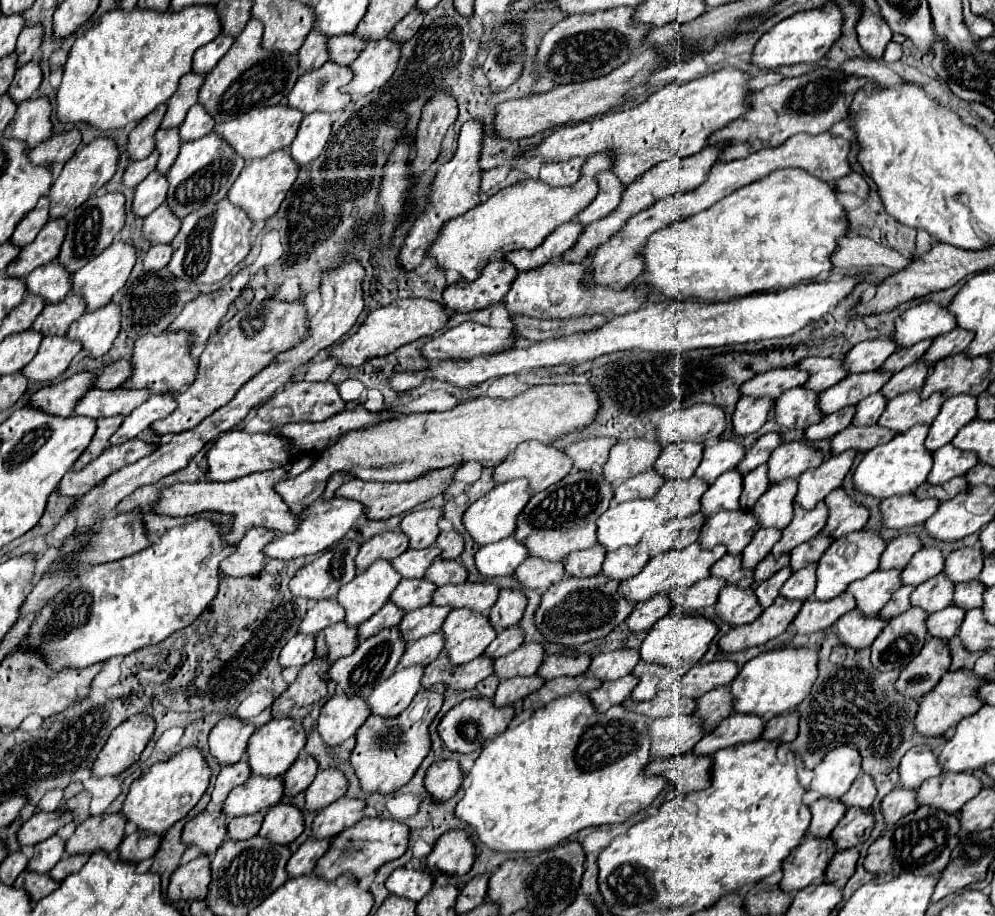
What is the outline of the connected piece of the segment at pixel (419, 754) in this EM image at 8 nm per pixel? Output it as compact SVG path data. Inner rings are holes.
M444 688L420 690L402 714L394 718L368 716L368 720L356 732L356 746L350 756L350 764L358 776L362 792L392 794L398 792L414 776L420 762L430 752L428 726L432 718L438 714L442 698L444 698Z

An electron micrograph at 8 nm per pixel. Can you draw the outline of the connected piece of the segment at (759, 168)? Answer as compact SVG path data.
M822 132L822 134L796 134L796 136L788 138L782 146L764 148L764 150L758 150L758 152L746 156L746 158L738 158L738 160L730 160L730 162L718 160L712 166L708 180L702 186L698 186L696 190L684 192L684 194L674 194L674 196L658 200L652 208L632 216L632 220L628 220L628 224L616 236L612 236L612 240L598 246L594 258L592 258L592 264L590 264L594 268L592 280L602 282L602 284L610 284L612 288L620 290L644 272L642 248L646 246L650 234L654 234L656 230L666 228L666 226L674 224L676 220L698 214L700 210L710 208L712 204L716 204L724 196L732 194L734 190L748 186L748 184L752 184L752 182L756 182L756 180L760 180L760 178L764 178L770 172L780 170L780 168L804 168L826 182L834 182L834 180L852 172L848 154L850 154L850 140L834 136L832 132Z

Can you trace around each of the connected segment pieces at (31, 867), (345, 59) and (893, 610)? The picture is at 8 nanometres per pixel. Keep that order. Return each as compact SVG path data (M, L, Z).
M52 836L40 844L34 846L34 856L28 862L26 870L28 872L36 872L36 874L46 874L48 870L54 868L54 864L62 858L64 854L64 840L60 840L58 836Z
M354 34L328 38L328 56L330 56L330 62L340 64L340 66L352 64L352 60L358 56L358 52L360 52L360 48L364 48L364 44L366 42L356 38Z
M902 586L896 594L892 594L890 602L880 612L880 618L882 620L890 620L890 618L906 612L910 608L910 594L912 594L912 590L914 590L914 586Z

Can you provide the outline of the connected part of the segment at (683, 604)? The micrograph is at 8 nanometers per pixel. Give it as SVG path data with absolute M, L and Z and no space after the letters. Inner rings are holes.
M704 578L704 582L696 582L688 590L682 592L682 598L678 600L680 612L696 612L700 608L712 606L716 602L716 596L720 588L724 586L724 580L720 578Z

